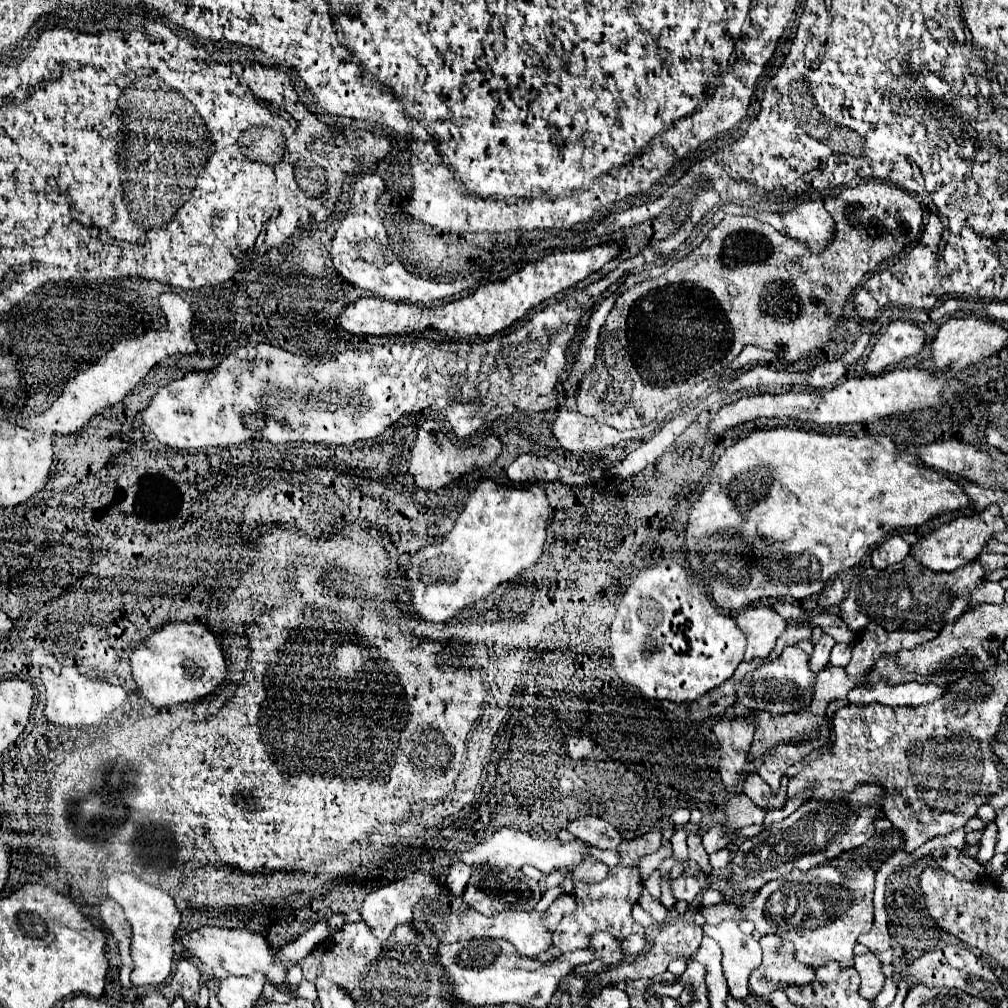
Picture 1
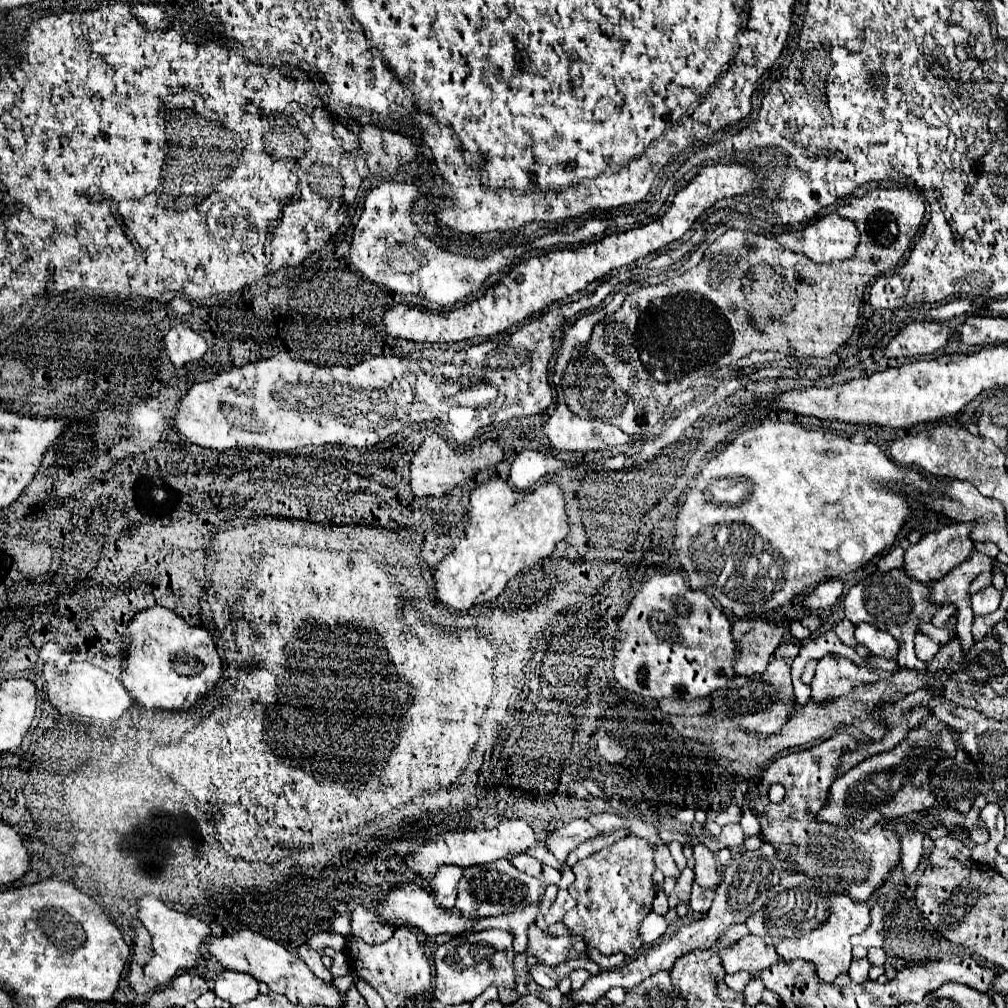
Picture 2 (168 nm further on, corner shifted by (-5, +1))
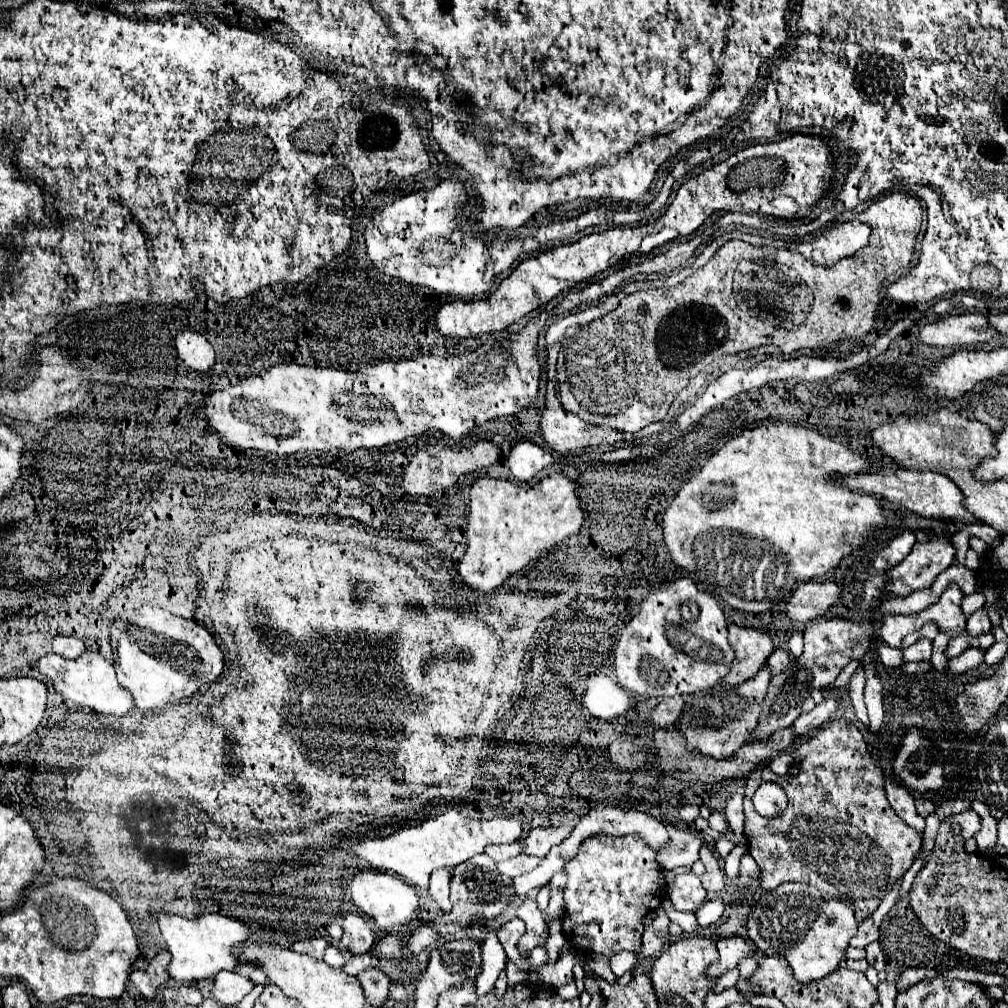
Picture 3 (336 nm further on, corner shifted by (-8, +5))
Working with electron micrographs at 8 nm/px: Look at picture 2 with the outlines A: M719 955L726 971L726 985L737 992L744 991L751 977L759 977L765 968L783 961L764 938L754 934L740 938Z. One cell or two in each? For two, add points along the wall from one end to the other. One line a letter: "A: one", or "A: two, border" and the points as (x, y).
A: two, border (726, 973), (744, 970), (751, 976)

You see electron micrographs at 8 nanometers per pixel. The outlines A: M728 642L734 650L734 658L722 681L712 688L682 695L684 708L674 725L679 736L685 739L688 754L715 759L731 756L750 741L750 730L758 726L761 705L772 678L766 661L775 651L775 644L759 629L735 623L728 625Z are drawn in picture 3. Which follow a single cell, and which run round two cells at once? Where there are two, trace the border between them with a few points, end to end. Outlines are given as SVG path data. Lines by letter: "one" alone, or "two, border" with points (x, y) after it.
A: two, border (765, 666), (763, 665), (751, 677), (736, 685), (721, 682)

